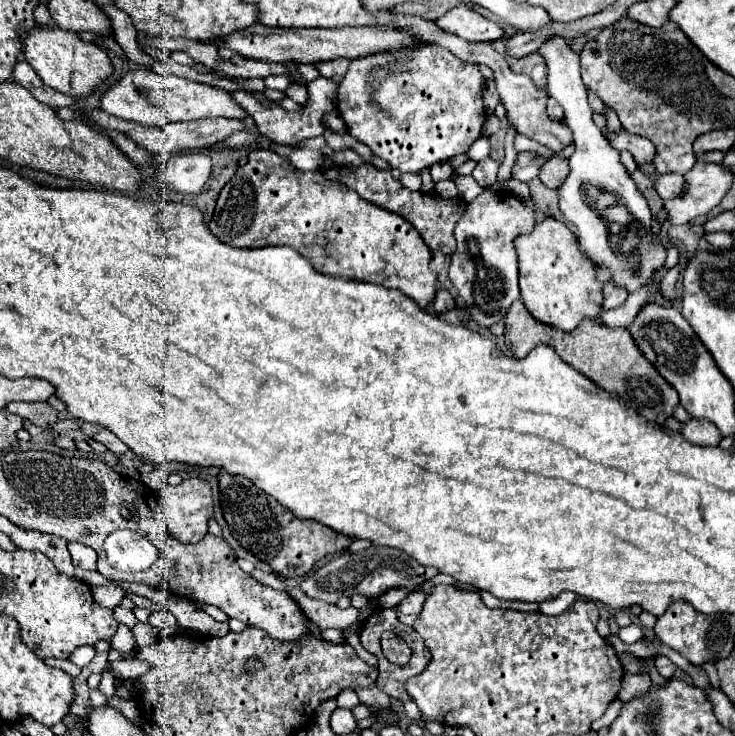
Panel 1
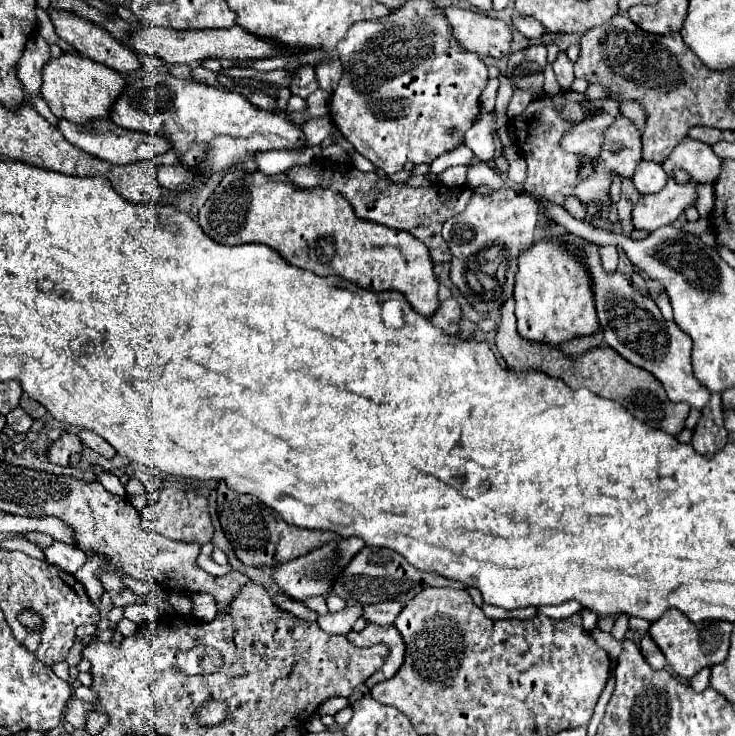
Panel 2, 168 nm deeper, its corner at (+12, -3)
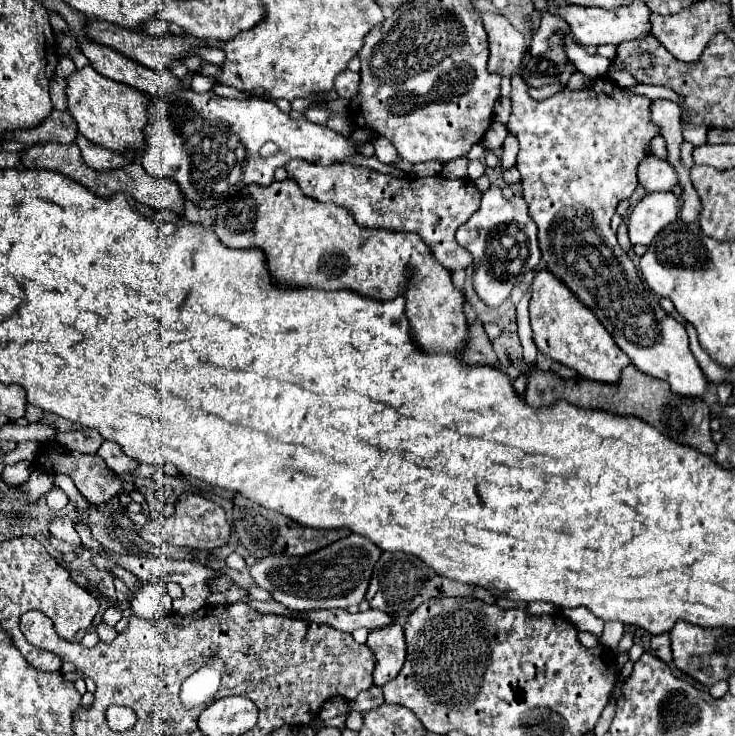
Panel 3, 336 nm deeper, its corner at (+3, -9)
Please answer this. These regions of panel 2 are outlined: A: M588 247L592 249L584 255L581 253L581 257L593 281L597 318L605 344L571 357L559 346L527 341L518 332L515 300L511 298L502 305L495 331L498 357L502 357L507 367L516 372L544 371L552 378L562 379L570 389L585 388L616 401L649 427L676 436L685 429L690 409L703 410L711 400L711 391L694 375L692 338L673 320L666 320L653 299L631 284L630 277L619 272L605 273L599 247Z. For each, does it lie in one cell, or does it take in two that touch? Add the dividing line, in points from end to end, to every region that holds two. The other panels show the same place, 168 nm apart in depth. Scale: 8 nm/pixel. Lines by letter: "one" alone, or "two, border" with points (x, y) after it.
A: two, border (604, 344), (650, 373), (663, 386), (666, 396), (671, 401), (685, 402), (691, 407)

